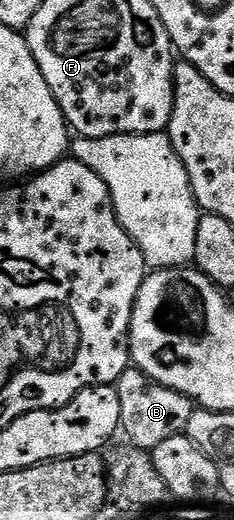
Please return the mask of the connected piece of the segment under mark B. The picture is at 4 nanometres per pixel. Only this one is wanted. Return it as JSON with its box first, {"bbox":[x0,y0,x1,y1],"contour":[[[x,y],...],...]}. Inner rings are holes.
{"bbox":[115,366,195,450],"contour":[[[132,366],[118,378],[115,387],[119,394],[120,431],[123,436],[125,432],[124,439],[133,447],[152,450],[159,442],[167,442],[167,438],[180,436],[188,429],[195,405],[183,394],[155,382]]]}

